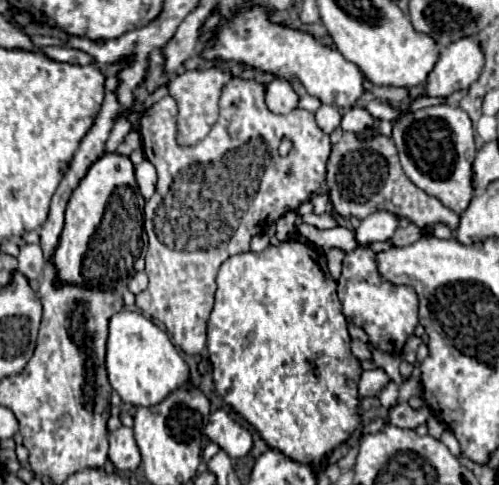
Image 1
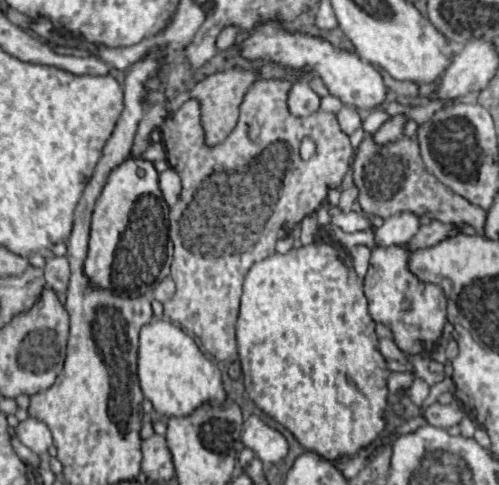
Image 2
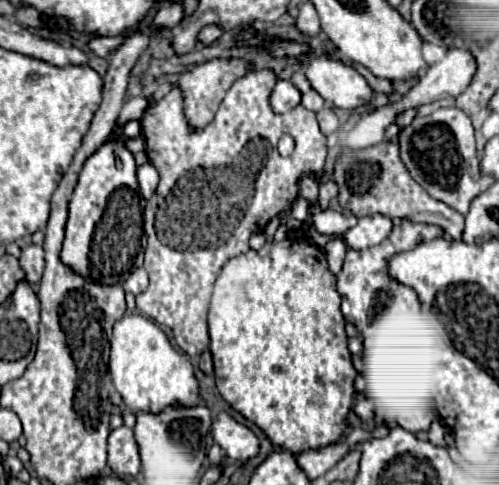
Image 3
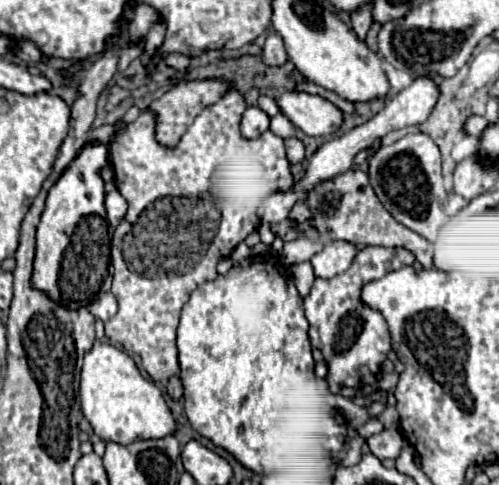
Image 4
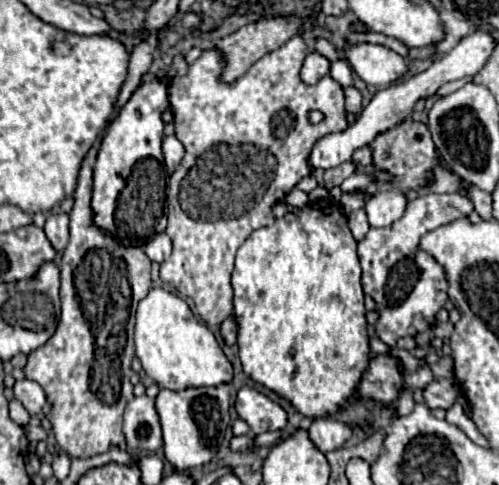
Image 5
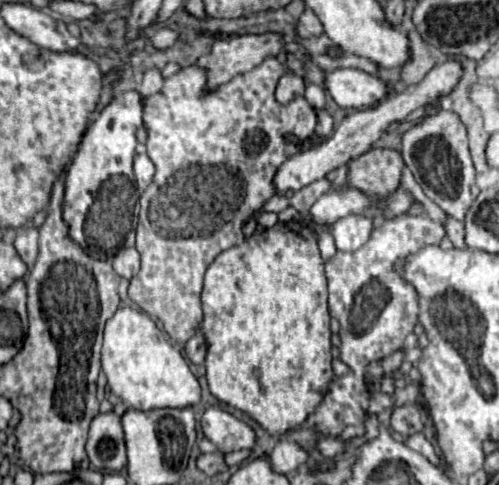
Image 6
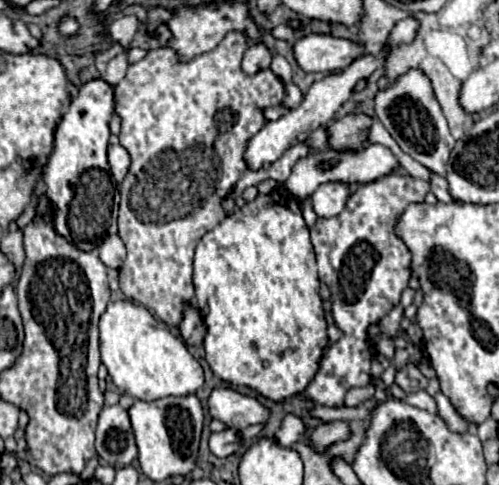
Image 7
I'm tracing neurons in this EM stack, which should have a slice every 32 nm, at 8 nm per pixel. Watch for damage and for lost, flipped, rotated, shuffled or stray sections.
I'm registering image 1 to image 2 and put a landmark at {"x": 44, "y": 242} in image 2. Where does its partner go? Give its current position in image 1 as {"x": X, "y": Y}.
{"x": 19, "y": 230}

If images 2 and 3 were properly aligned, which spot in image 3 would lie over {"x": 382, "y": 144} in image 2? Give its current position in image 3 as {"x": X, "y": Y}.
{"x": 360, "y": 144}

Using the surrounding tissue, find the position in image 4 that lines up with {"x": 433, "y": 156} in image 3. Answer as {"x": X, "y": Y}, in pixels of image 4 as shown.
{"x": 400, "y": 182}

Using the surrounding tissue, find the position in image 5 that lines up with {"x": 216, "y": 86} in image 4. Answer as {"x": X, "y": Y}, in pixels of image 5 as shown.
{"x": 275, "y": 31}

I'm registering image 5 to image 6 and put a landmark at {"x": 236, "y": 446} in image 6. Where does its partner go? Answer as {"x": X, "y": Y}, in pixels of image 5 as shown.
{"x": 272, "y": 427}

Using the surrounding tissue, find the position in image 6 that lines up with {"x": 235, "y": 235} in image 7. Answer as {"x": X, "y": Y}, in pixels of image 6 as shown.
{"x": 250, "y": 259}

